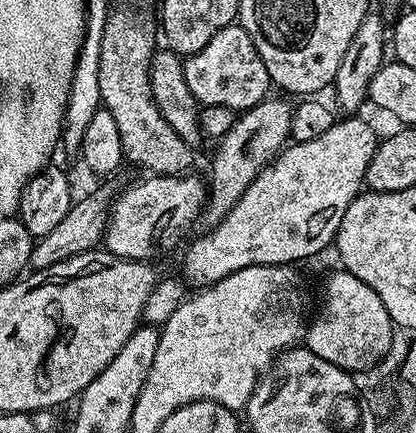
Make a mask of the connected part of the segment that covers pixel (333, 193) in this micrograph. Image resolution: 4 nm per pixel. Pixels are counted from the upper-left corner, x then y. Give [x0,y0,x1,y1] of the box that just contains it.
[182,117,377,289]

